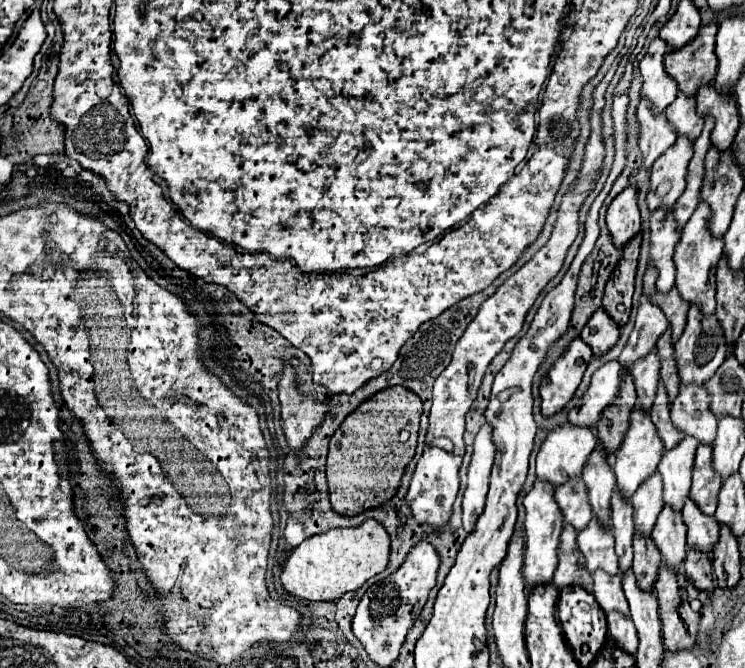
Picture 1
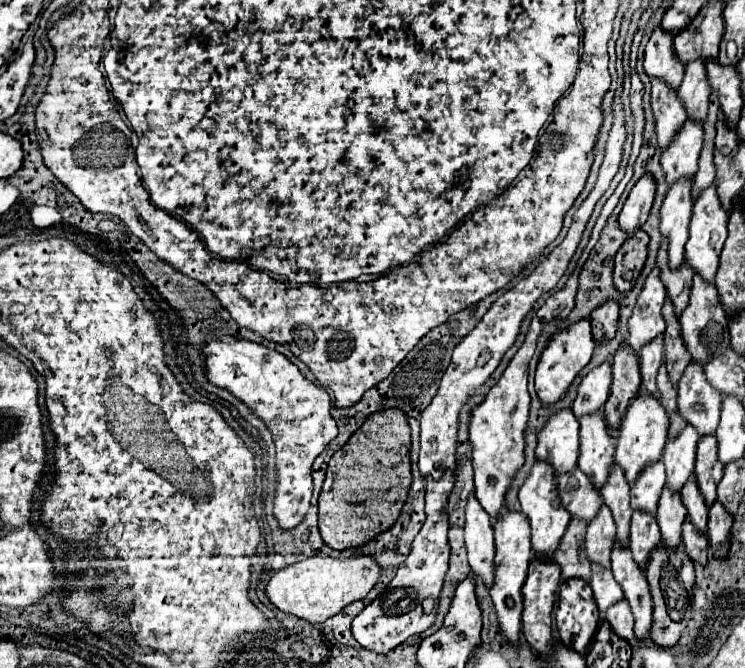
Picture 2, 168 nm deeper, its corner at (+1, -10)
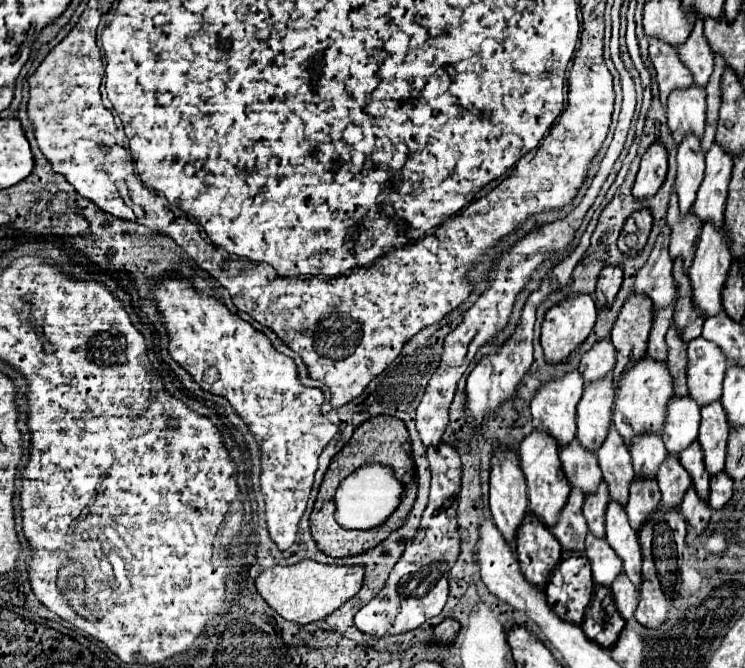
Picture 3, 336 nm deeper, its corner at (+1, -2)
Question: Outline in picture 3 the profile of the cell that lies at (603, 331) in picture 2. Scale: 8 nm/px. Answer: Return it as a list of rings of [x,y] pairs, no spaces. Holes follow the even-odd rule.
[[[606,266],[602,268],[600,272],[600,278],[598,278],[598,286],[596,286],[596,302],[600,308],[604,306],[610,306],[622,286],[622,268],[618,266]]]

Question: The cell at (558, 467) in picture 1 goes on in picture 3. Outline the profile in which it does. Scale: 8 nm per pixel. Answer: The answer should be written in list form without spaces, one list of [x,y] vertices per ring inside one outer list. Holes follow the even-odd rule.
[[[578,370],[562,376],[562,378],[554,378],[548,380],[540,386],[540,390],[536,390],[532,402],[530,402],[530,412],[532,412],[532,424],[536,430],[546,430],[550,432],[560,446],[568,444],[574,440],[576,436],[576,404],[582,398],[582,374]]]

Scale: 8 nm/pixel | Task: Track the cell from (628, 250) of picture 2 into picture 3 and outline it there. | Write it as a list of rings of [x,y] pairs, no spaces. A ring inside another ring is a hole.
[[[648,208],[636,210],[622,226],[620,230],[620,238],[618,238],[618,248],[620,252],[632,256],[638,254],[642,250],[642,246],[646,244],[646,238],[650,234],[652,228],[652,214]]]

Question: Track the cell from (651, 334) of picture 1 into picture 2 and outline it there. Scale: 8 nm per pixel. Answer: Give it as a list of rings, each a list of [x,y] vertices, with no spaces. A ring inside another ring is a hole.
[[[652,270],[646,278],[646,284],[638,296],[636,308],[628,322],[630,326],[628,344],[634,352],[638,352],[642,346],[646,346],[664,332],[666,328],[662,318],[664,300],[666,300],[664,284],[658,280],[658,270]]]

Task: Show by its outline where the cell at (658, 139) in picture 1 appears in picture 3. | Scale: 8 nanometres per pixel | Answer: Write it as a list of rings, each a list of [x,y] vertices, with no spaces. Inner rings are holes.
[[[650,40],[650,60],[656,68],[656,80],[660,86],[660,100],[666,104],[666,98],[676,88],[692,86],[690,70],[682,66],[682,60],[678,58],[678,52],[674,46],[662,40]]]

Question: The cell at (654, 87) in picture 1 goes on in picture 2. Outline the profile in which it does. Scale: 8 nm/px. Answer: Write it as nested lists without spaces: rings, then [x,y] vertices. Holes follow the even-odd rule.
[[[660,26],[652,32],[650,42],[646,44],[646,52],[644,52],[644,72],[650,78],[662,80],[672,90],[678,90],[678,86],[682,82],[684,66],[674,56],[672,34],[664,32]]]

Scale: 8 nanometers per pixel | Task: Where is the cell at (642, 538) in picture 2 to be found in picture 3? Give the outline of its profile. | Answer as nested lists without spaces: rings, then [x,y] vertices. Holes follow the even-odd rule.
[[[634,478],[634,482],[630,484],[630,498],[626,504],[630,526],[634,530],[640,530],[640,526],[656,510],[656,506],[658,506],[658,482],[638,482],[638,478]]]

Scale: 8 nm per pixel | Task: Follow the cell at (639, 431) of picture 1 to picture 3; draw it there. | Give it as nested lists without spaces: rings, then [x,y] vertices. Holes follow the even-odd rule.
[[[644,356],[630,370],[626,370],[622,374],[622,378],[618,382],[618,390],[616,390],[612,422],[626,444],[630,444],[632,436],[636,436],[636,434],[662,430],[670,394],[672,394],[672,382],[670,382],[670,372],[666,370],[666,362]]]

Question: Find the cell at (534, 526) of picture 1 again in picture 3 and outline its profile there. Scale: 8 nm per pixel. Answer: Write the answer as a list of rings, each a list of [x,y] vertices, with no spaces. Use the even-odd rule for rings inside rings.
[[[532,430],[520,442],[518,456],[520,456],[520,466],[524,470],[526,484],[528,484],[528,510],[534,516],[538,516],[548,528],[552,528],[570,494],[570,484],[566,482],[566,476],[562,474],[558,442],[554,442],[554,438],[550,438],[550,434],[542,434],[542,430]]]

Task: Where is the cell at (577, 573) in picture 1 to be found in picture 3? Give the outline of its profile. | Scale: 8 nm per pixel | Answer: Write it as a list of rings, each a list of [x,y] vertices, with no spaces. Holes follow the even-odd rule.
[[[570,490],[570,502],[566,502],[566,510],[562,510],[562,518],[558,518],[558,526],[554,526],[552,530],[562,550],[566,552],[584,552],[588,526],[582,516],[582,504],[582,490]]]

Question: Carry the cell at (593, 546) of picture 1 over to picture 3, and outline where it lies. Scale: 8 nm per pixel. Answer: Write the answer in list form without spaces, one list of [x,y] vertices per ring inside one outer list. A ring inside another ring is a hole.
[[[602,480],[602,486],[598,486],[598,492],[586,494],[586,500],[584,500],[584,508],[582,508],[584,518],[592,534],[598,538],[604,538],[604,514],[606,514],[608,500],[610,500],[610,494],[604,480]]]

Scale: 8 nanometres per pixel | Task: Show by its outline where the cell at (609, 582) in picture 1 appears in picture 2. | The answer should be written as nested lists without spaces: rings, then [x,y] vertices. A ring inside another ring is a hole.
[[[592,564],[590,586],[594,590],[594,600],[600,608],[600,612],[606,612],[610,606],[614,606],[614,602],[624,600],[624,594],[612,576],[612,570],[608,570],[608,568]]]

